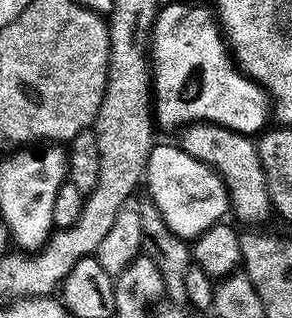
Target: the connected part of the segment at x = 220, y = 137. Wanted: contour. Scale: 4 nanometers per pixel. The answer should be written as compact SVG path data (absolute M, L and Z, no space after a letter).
M198 122L195 126L185 127L181 131L180 145L182 151L204 165L212 167L230 194L233 217L238 217L246 228L262 228L272 218L270 193L266 176L262 172L262 161L253 137L237 134L223 126L214 126L211 122Z

